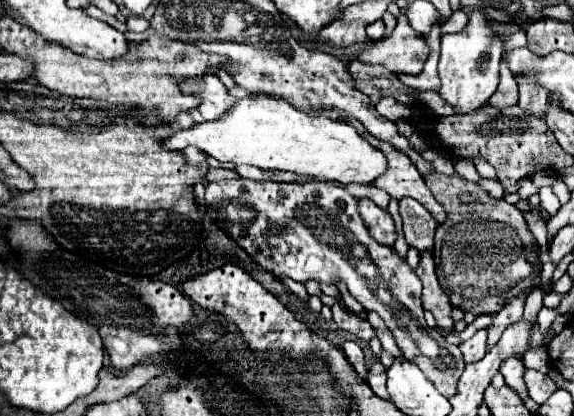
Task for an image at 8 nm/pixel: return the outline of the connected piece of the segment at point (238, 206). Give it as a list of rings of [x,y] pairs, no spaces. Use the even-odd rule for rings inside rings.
[[[228,179],[210,183],[206,187],[208,211],[218,215],[232,239],[266,271],[274,275],[292,277],[298,283],[316,279],[318,283],[344,281],[352,297],[366,309],[376,311],[386,327],[392,331],[402,355],[420,367],[428,381],[444,395],[456,395],[460,371],[466,363],[456,345],[450,345],[444,335],[430,329],[424,321],[424,309],[420,303],[422,283],[418,275],[404,263],[398,253],[390,247],[376,243],[364,221],[358,215],[356,199],[342,187],[326,181],[298,183],[276,183],[276,181],[252,181],[252,179]],[[238,221],[246,227],[238,235]],[[416,325],[424,329],[438,345],[440,355],[428,359],[420,353],[418,345],[410,337],[408,329]]]

